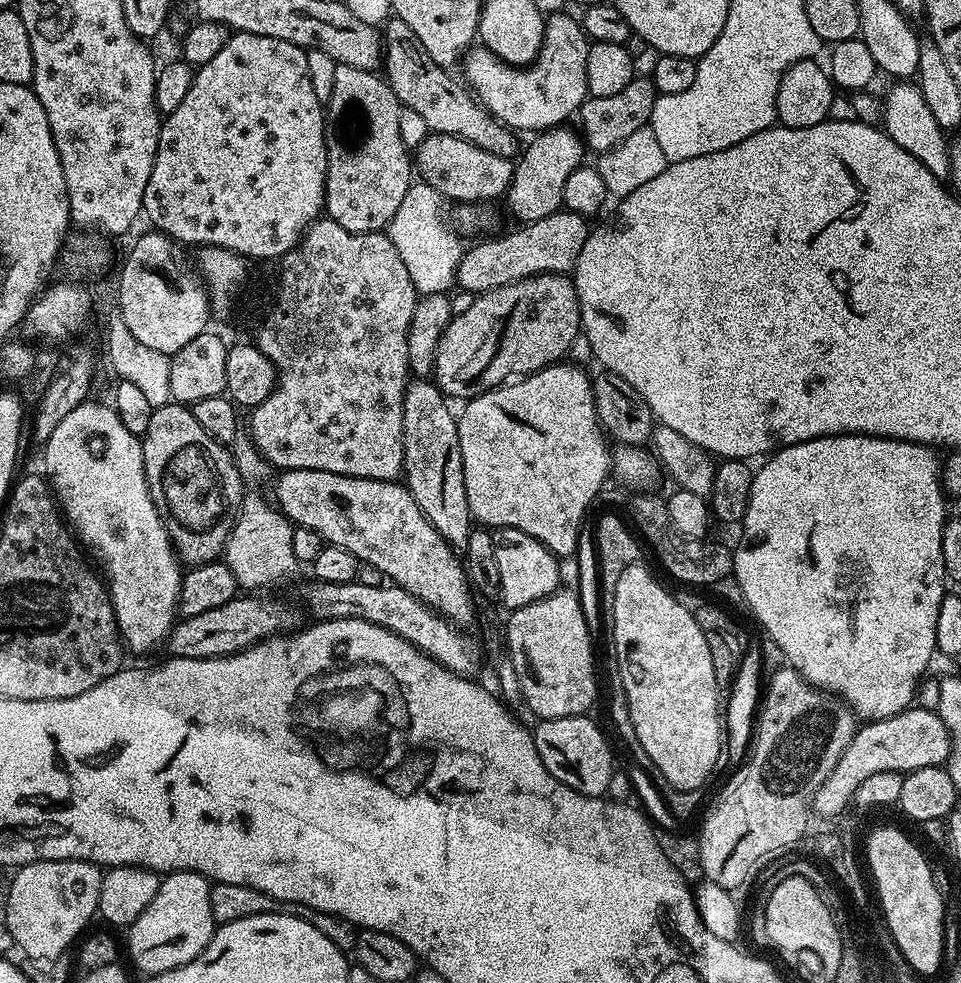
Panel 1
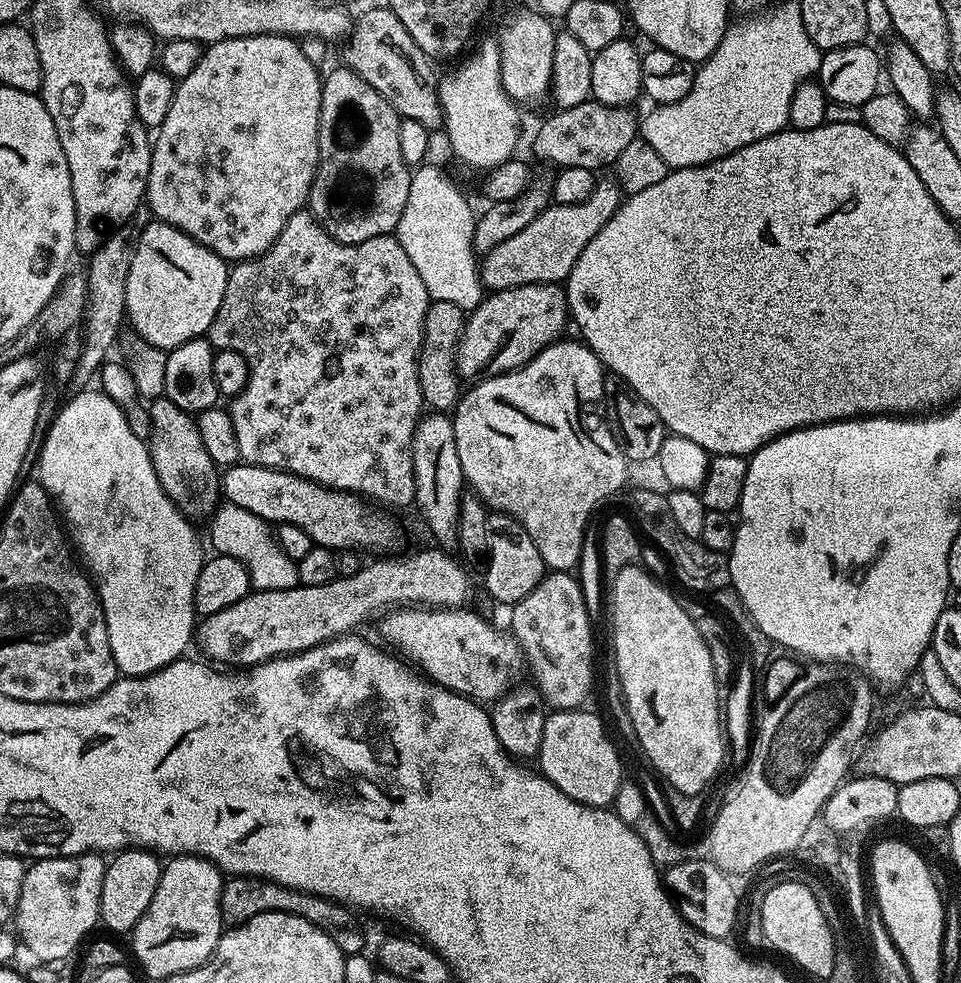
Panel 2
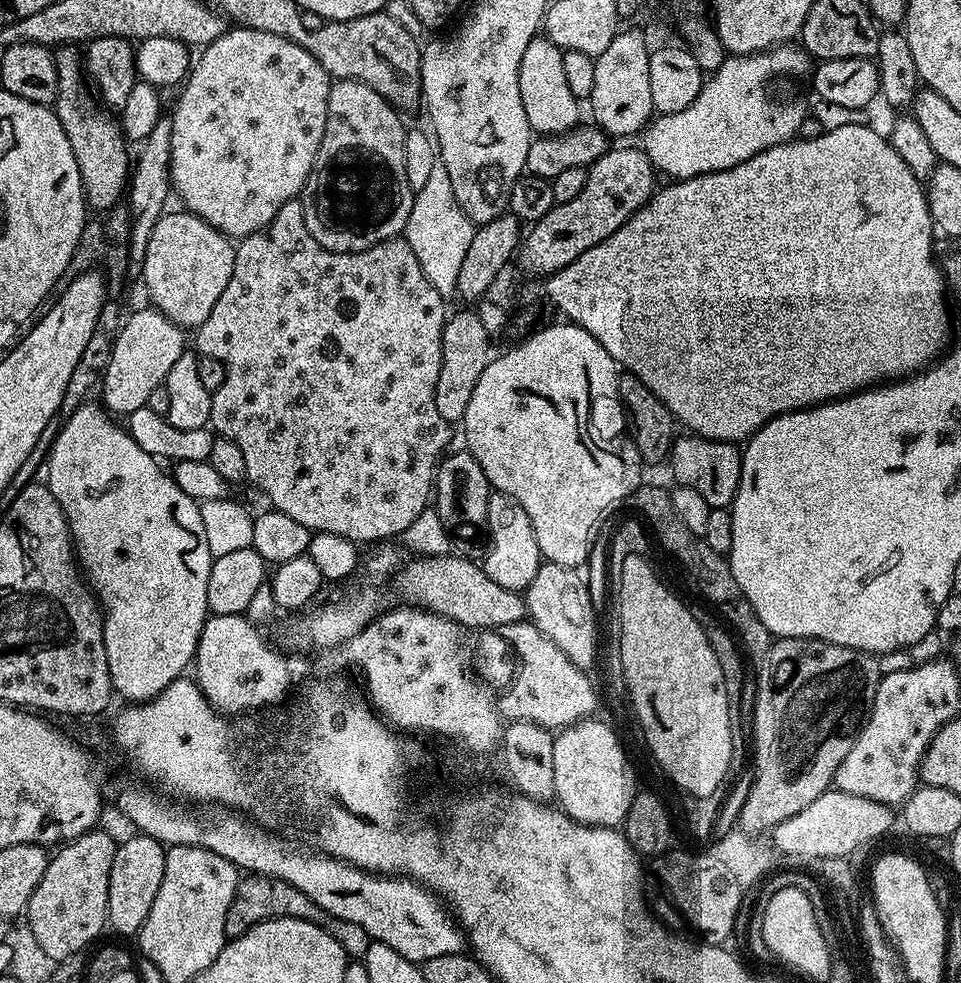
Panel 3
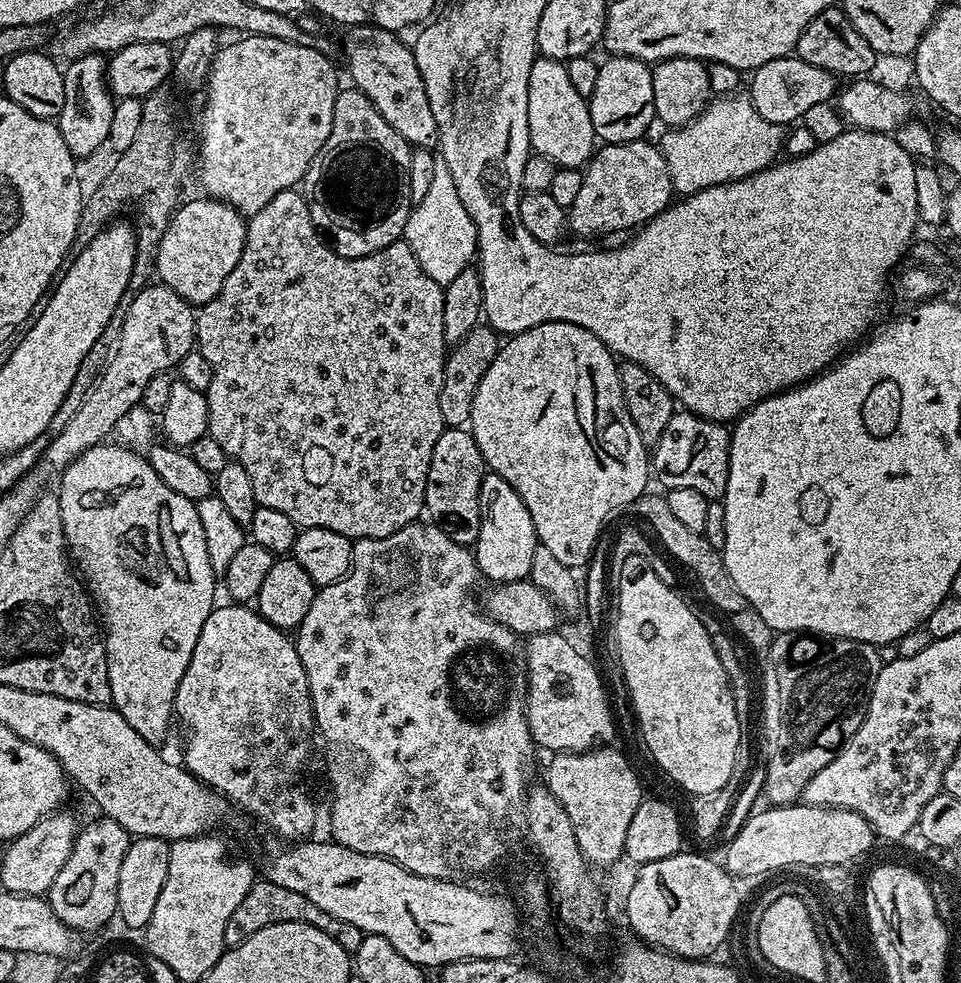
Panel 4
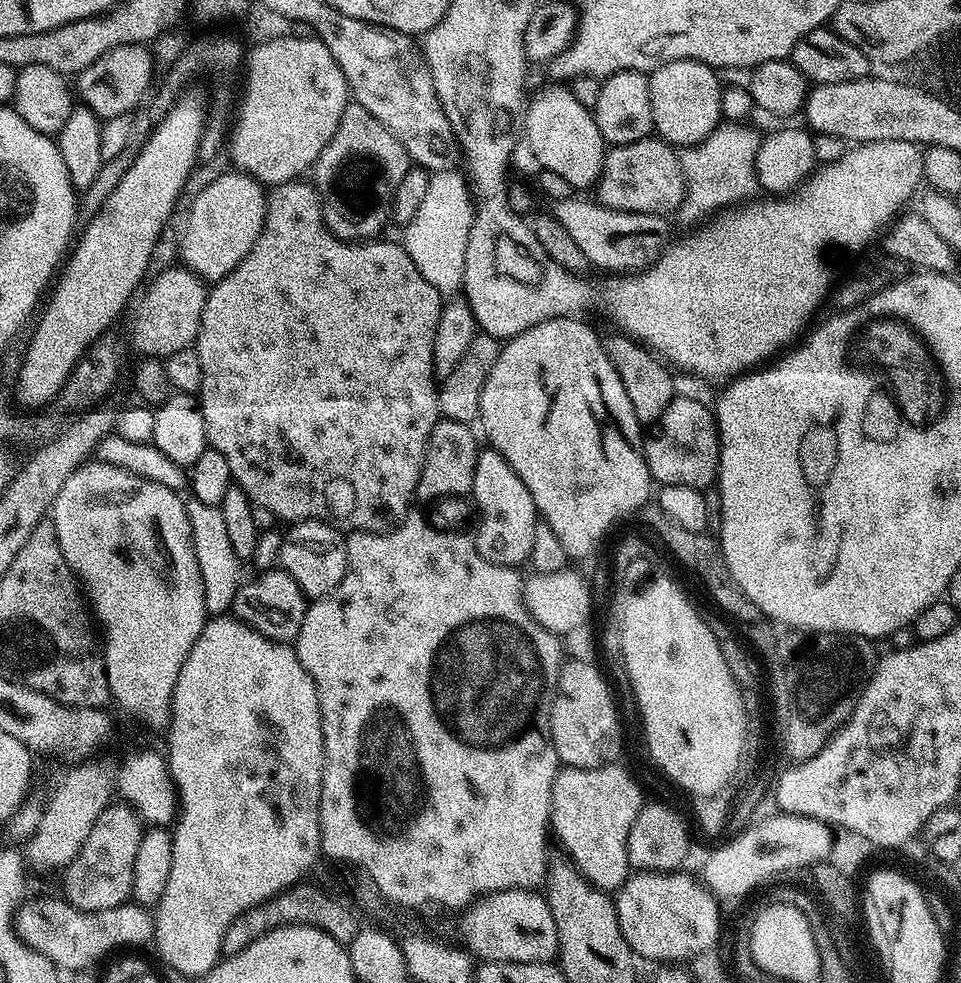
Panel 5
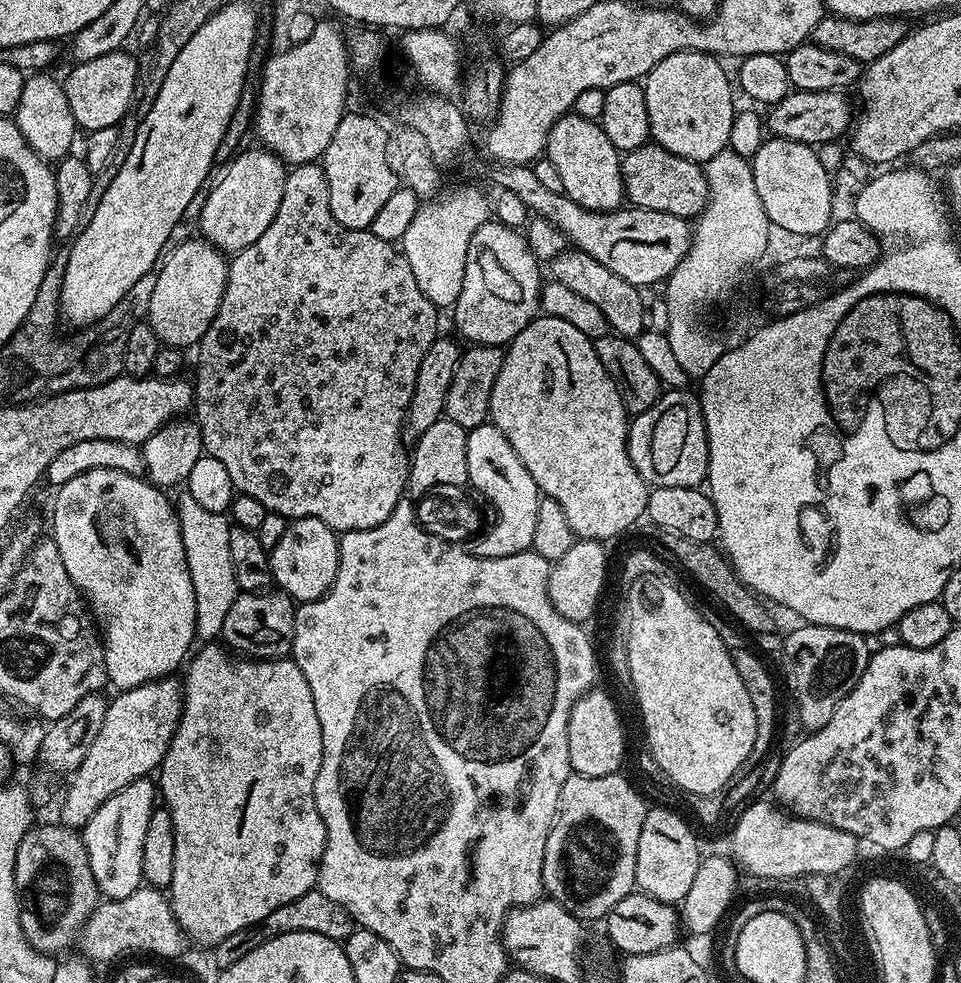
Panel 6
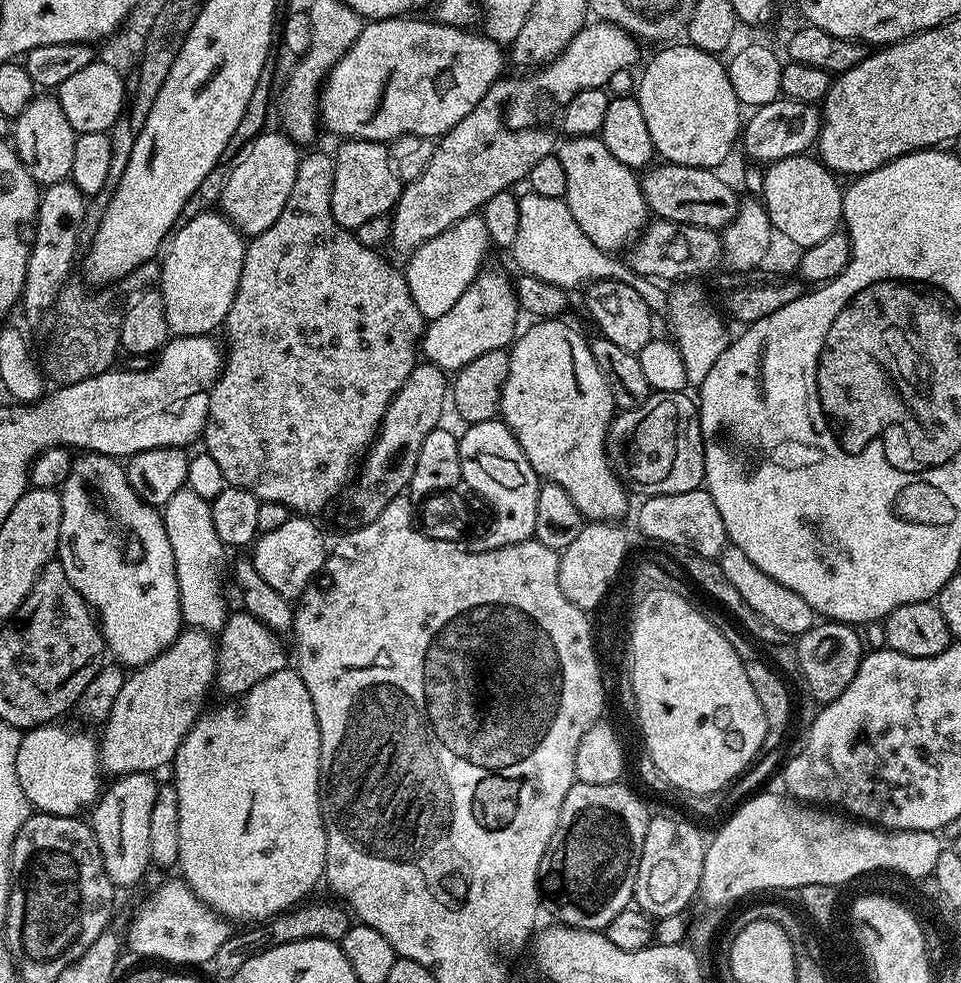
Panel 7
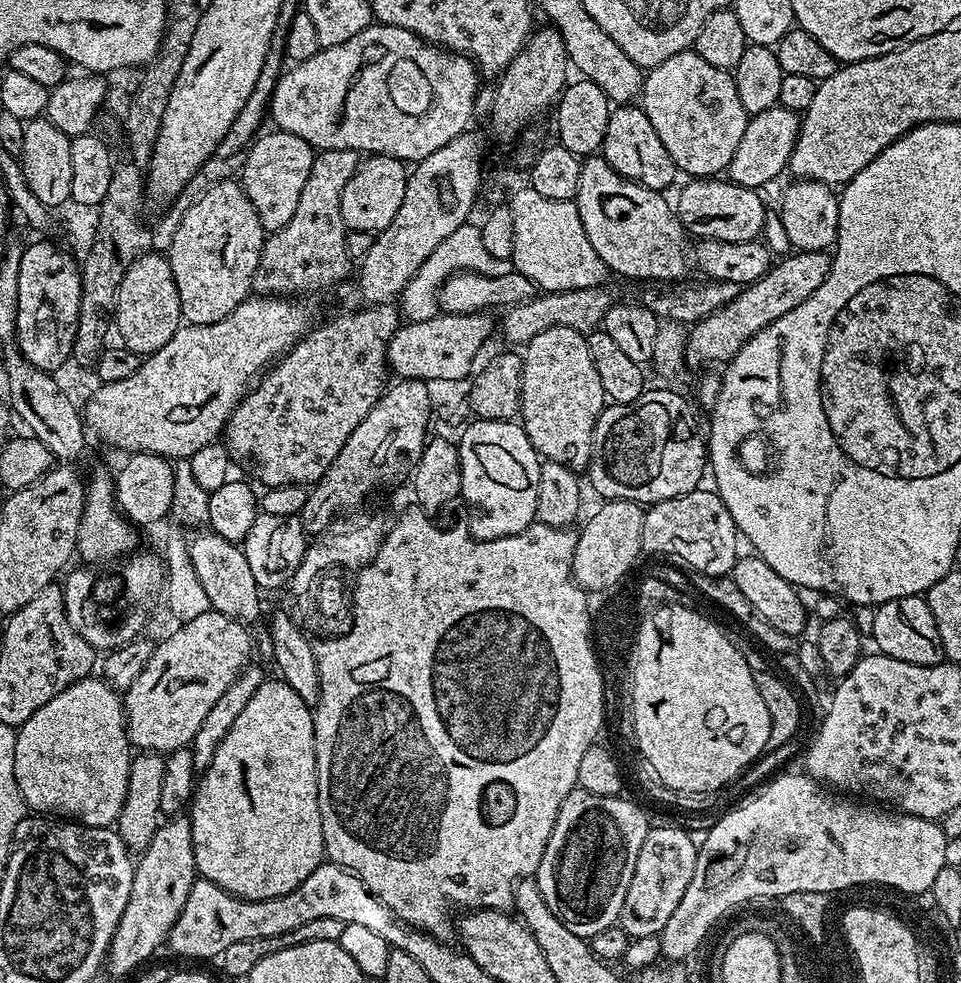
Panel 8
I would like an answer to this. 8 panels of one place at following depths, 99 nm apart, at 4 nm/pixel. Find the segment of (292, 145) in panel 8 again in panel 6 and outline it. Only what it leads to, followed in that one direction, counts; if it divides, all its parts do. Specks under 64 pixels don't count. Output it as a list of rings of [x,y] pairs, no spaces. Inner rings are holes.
[[[255,147],[232,157],[223,169],[224,177],[207,189],[208,197],[202,206],[199,235],[225,254],[235,254],[246,250],[246,246],[254,246],[270,222],[274,222],[274,214],[278,214],[278,206],[282,203],[286,165],[274,153]]]

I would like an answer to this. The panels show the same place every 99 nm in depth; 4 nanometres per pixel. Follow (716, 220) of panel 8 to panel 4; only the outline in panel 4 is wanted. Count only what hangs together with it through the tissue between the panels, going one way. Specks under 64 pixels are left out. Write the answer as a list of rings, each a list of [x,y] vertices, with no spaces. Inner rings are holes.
[[[648,138],[597,147],[583,173],[578,199],[566,212],[566,228],[571,235],[604,236],[627,228],[639,229],[674,200],[666,158]]]

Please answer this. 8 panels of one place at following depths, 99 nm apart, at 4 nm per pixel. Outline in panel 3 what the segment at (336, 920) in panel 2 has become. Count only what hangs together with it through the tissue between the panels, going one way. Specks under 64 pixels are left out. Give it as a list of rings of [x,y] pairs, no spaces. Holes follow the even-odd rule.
[[[255,874],[245,875],[236,884],[234,898],[230,898],[230,910],[226,910],[226,926],[224,927],[225,937],[241,936],[246,934],[255,924],[261,924],[267,920],[278,918],[298,918],[326,930],[338,946],[342,946],[344,953],[353,961],[363,961],[366,950],[374,941],[355,922],[346,922],[342,918],[334,918],[334,914],[326,914],[322,906],[310,902],[298,886],[290,886],[290,882],[282,882],[282,878],[270,878],[269,876],[258,876]]]

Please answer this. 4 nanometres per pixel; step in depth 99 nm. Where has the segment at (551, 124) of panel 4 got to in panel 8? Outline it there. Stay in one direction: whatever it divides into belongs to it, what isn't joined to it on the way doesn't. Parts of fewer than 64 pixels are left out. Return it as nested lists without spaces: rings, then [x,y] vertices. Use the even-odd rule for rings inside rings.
[[[593,154],[581,163],[575,204],[590,245],[594,246],[594,250],[605,262],[609,273],[616,275],[617,272],[618,275],[629,276],[632,280],[644,280],[640,282],[685,279],[684,271],[688,264],[690,268],[690,240],[684,225],[675,214],[673,205],[666,197],[664,192],[643,188],[641,184],[635,184],[618,174],[604,161],[603,155]]]

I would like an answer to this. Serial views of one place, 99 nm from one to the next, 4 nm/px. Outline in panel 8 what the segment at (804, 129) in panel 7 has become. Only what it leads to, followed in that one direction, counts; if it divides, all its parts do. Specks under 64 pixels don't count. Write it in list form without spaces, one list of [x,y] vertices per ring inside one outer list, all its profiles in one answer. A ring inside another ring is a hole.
[[[779,106],[749,115],[738,150],[734,150],[734,158],[727,166],[727,179],[747,188],[763,189],[763,184],[770,183],[780,171],[783,173],[787,169],[800,133],[800,122],[801,117],[797,113]]]

